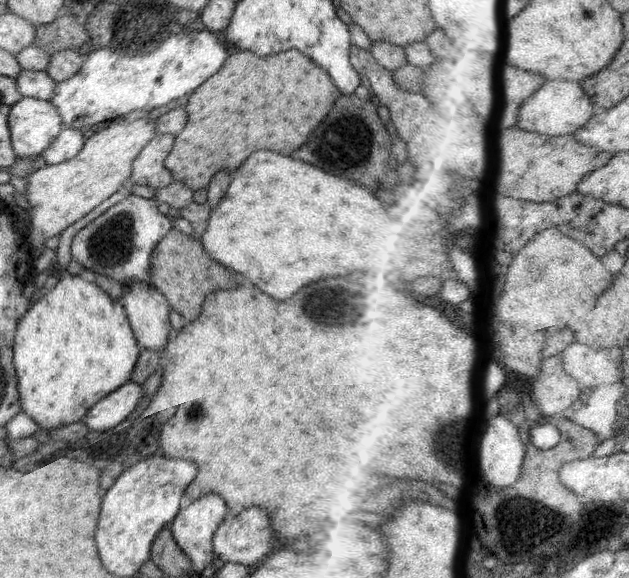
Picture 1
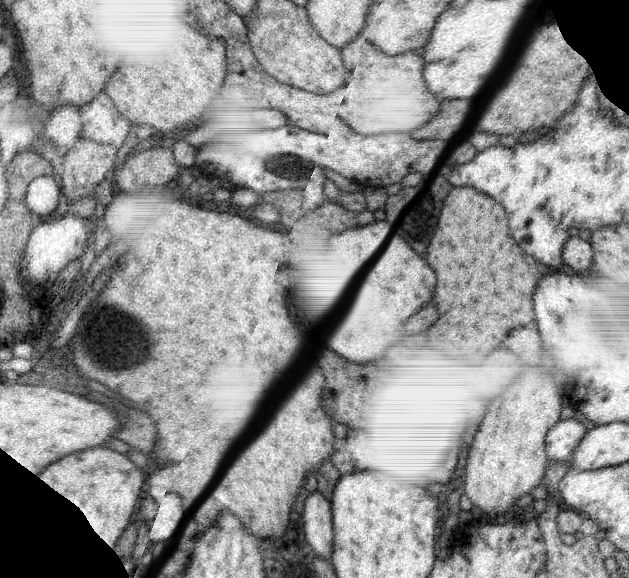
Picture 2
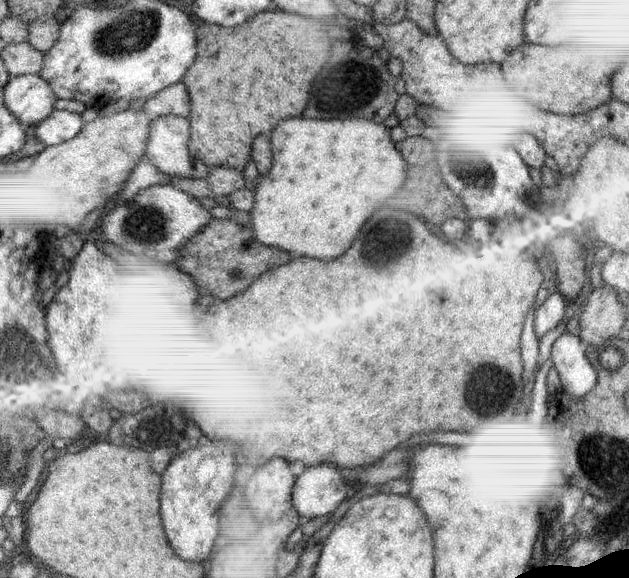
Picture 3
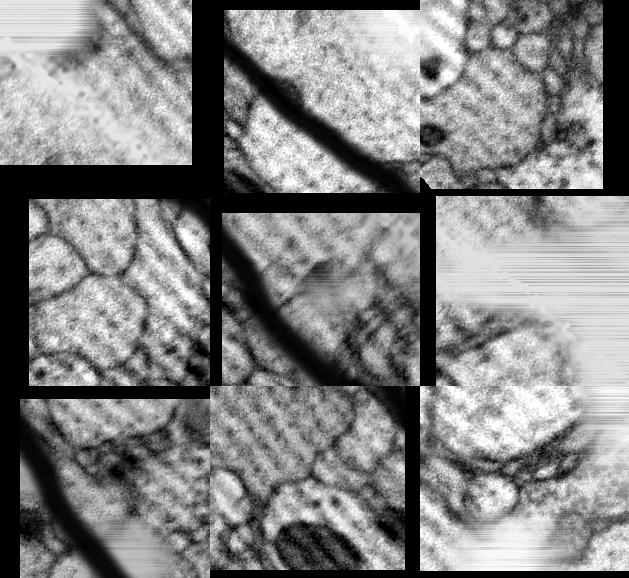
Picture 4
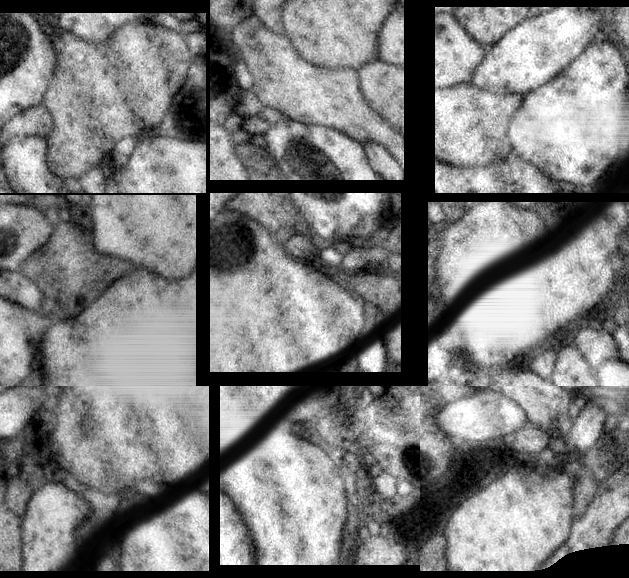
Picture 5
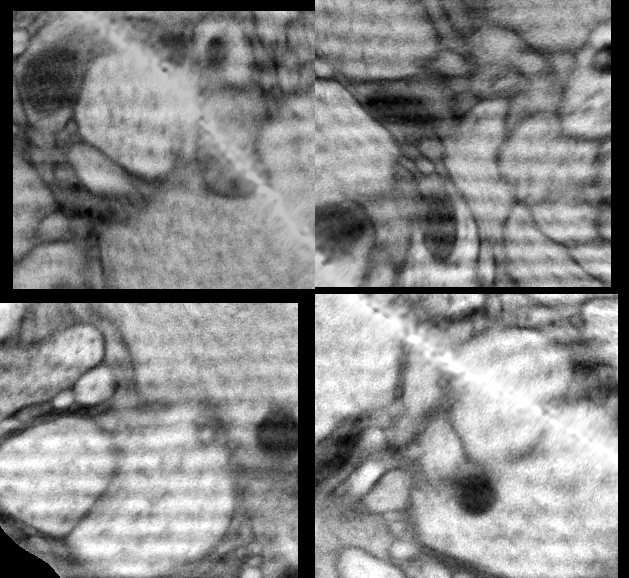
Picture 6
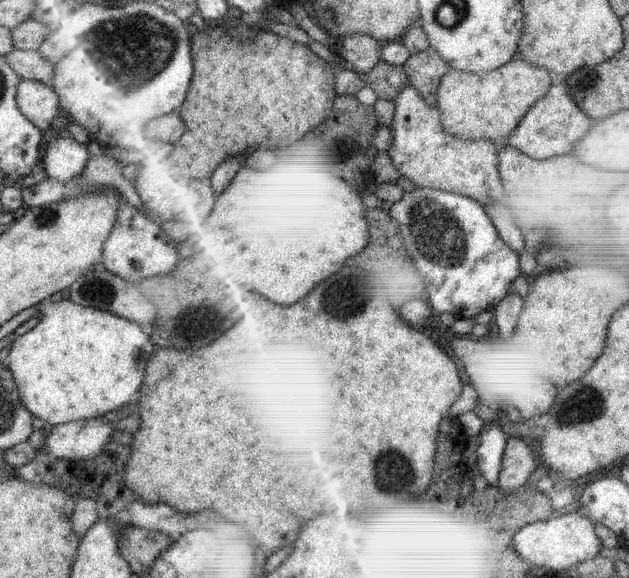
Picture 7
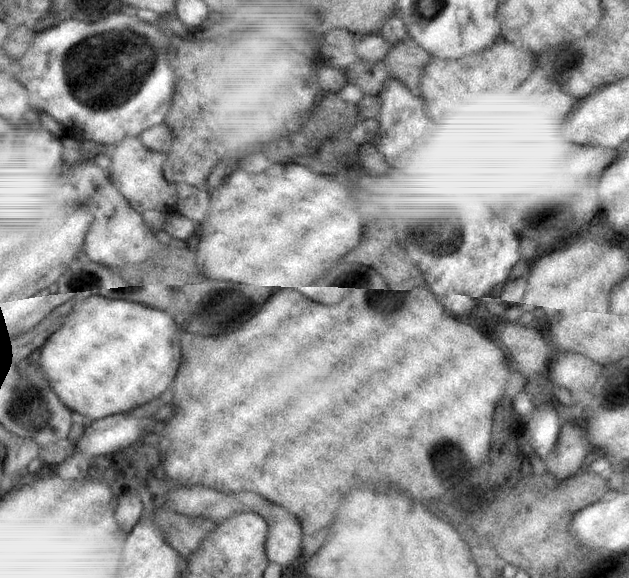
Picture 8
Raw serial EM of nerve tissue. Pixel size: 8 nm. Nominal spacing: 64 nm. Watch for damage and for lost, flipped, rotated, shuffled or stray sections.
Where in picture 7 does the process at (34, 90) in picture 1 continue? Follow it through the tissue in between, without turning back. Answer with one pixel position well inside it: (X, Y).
(32, 66)

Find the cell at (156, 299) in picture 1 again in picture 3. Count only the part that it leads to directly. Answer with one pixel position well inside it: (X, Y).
(179, 287)

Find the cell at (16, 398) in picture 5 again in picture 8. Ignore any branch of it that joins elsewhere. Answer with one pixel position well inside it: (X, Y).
(106, 435)

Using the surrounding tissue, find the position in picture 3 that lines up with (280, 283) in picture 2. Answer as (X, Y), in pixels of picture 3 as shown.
(422, 240)

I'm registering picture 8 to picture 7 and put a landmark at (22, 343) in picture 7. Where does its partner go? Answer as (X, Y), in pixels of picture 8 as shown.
(55, 341)

